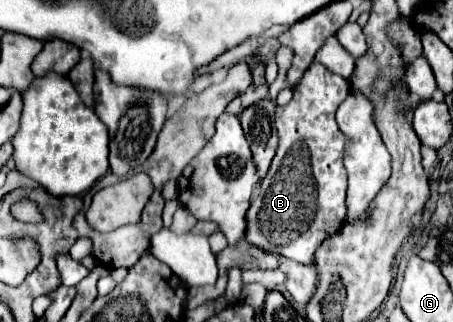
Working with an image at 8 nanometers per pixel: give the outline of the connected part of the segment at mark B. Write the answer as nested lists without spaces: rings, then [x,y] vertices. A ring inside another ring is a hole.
[[[312,62],[300,84],[294,88],[294,98],[290,104],[276,108],[276,128],[280,136],[278,150],[246,214],[248,228],[244,238],[252,246],[268,250],[276,258],[282,256],[300,264],[314,264],[314,252],[320,248],[320,244],[342,228],[346,220],[346,170],[342,164],[344,136],[338,130],[334,116],[338,106],[350,94],[351,88],[351,83],[346,82],[342,76],[330,72],[320,62]]]

